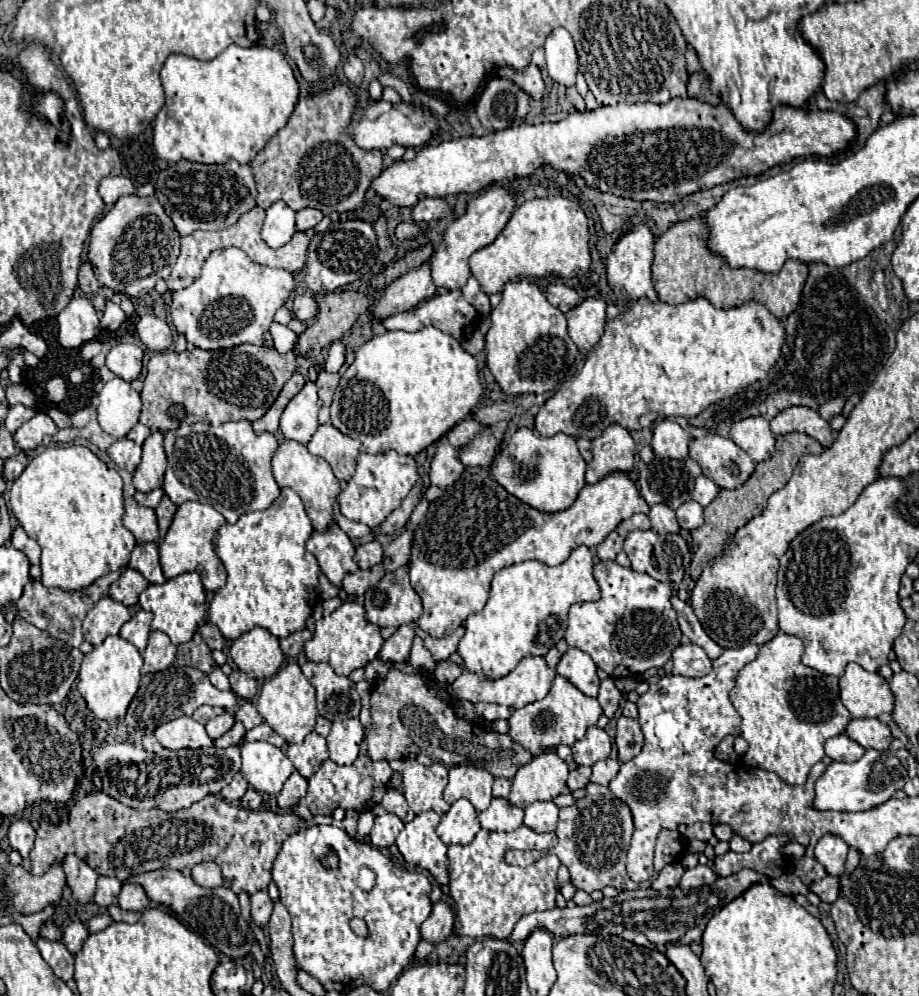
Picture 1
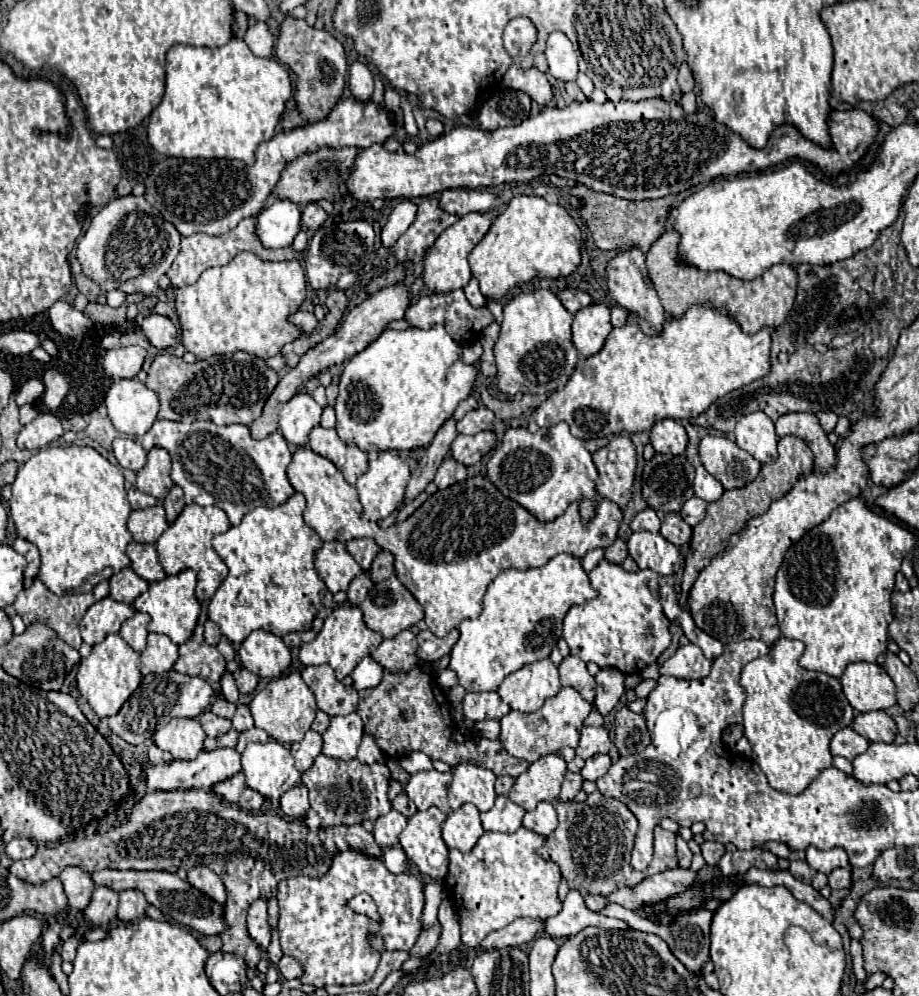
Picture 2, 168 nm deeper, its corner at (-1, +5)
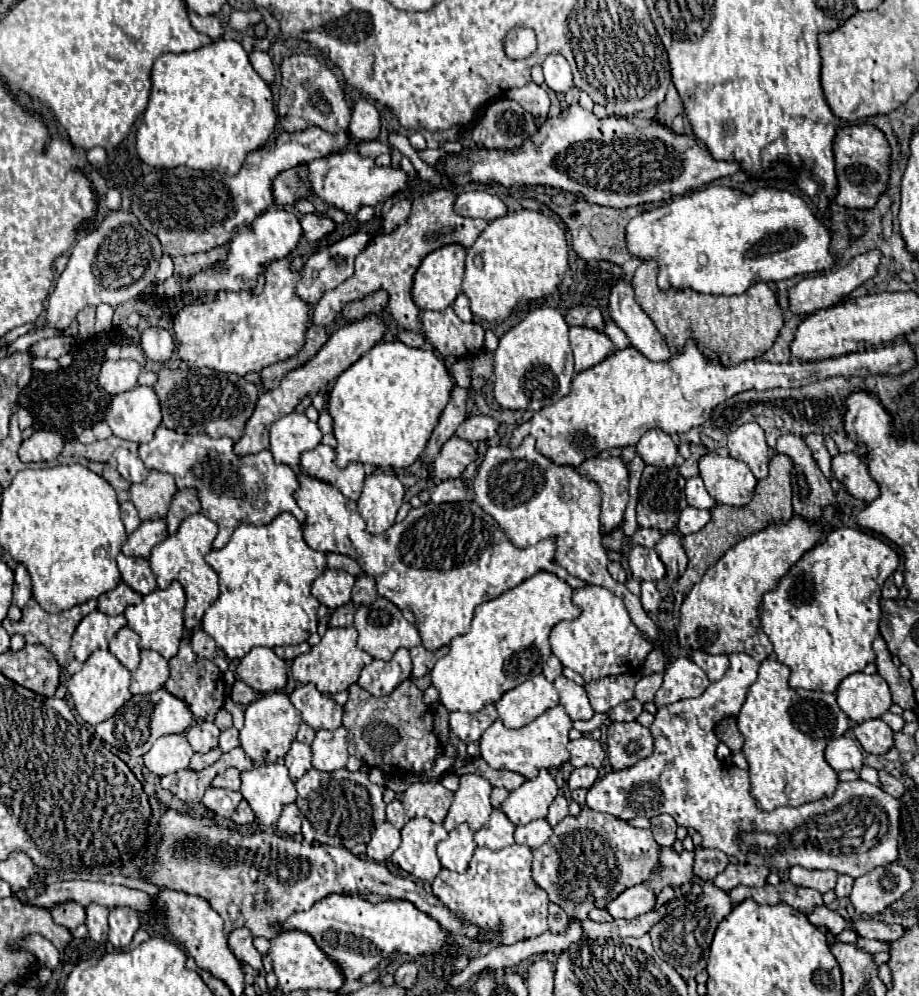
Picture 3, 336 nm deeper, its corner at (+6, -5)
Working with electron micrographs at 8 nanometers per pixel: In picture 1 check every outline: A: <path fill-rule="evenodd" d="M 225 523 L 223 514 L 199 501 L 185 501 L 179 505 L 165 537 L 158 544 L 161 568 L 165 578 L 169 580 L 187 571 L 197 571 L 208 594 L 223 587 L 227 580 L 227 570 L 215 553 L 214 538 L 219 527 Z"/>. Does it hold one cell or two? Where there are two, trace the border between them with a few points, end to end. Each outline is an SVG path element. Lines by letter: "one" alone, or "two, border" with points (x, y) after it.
A: one

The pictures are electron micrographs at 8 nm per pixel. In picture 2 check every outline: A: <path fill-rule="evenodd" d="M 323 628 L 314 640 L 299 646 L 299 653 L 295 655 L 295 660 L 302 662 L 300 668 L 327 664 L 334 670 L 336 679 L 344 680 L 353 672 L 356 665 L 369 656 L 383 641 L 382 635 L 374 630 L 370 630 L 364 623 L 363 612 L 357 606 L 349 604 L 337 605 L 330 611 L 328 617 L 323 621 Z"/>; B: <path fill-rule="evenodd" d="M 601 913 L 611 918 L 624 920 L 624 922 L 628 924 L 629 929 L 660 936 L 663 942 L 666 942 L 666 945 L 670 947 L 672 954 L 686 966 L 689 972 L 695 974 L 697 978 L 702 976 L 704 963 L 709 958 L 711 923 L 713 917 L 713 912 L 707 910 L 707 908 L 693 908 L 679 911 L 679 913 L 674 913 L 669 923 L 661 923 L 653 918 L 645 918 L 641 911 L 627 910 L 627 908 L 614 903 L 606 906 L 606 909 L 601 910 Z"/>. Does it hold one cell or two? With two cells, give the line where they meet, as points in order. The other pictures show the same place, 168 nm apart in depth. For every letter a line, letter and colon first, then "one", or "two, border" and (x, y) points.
A: one
B: one

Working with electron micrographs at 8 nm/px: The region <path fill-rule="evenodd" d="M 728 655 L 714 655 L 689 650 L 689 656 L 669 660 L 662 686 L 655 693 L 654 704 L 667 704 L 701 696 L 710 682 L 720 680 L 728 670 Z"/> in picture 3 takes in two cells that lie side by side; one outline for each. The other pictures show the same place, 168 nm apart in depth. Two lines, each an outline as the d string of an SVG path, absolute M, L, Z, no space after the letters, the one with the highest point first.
M689 650L689 656L699 668L703 669L710 682L720 680L730 666L728 655L714 655L700 650Z
M679 656L669 660L664 670L662 686L655 693L654 704L667 704L701 696L709 686L709 677L690 656Z

